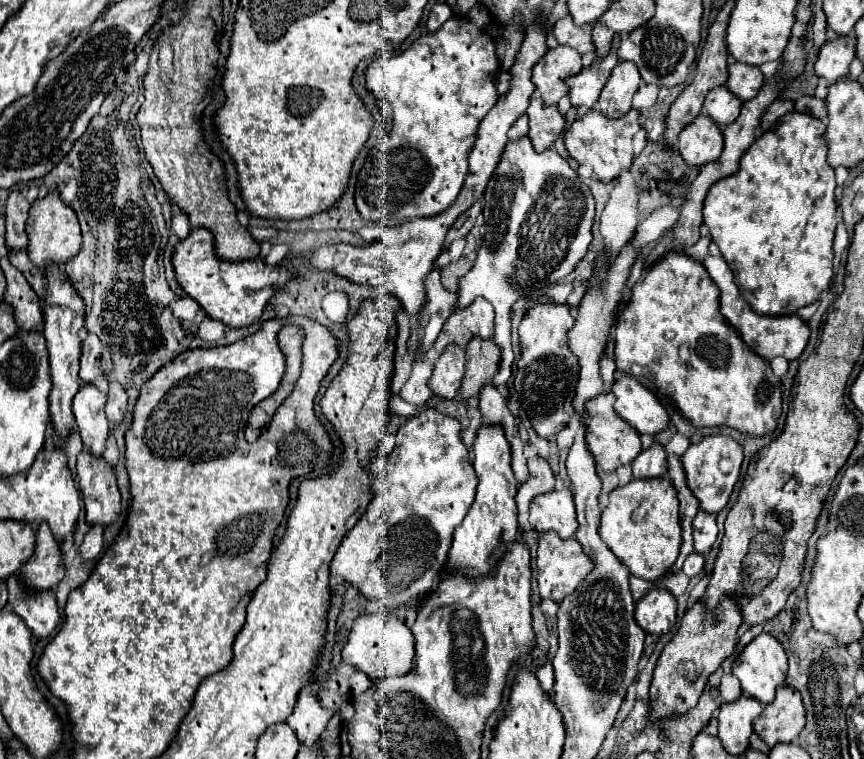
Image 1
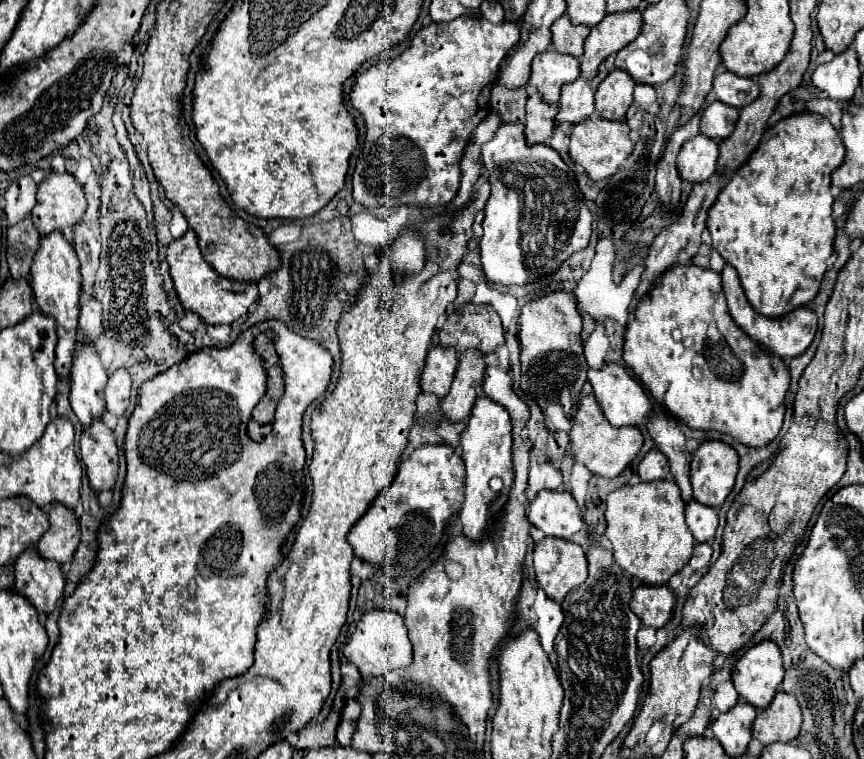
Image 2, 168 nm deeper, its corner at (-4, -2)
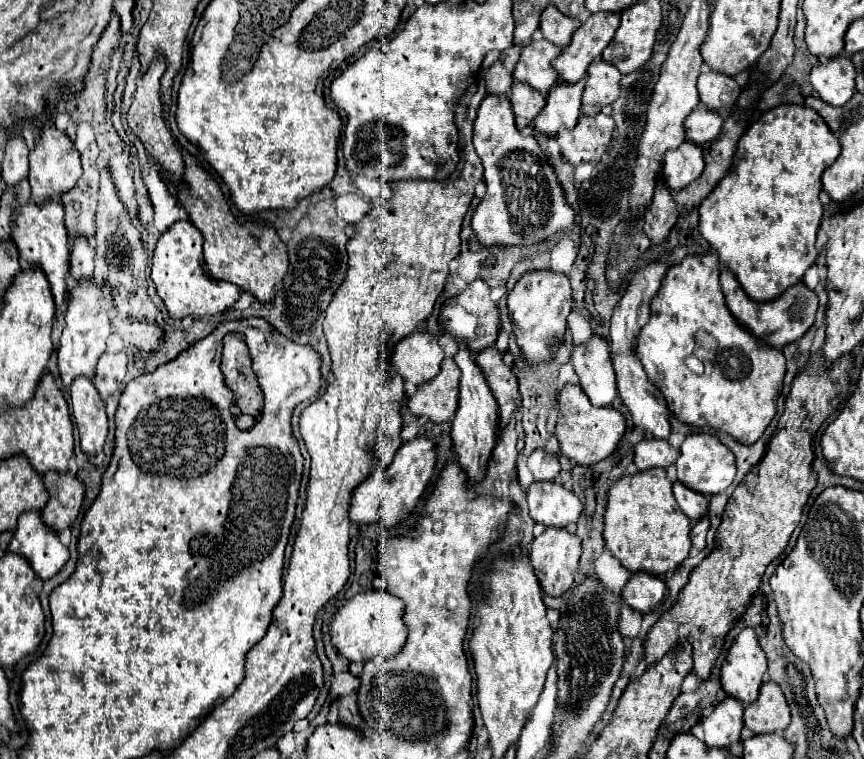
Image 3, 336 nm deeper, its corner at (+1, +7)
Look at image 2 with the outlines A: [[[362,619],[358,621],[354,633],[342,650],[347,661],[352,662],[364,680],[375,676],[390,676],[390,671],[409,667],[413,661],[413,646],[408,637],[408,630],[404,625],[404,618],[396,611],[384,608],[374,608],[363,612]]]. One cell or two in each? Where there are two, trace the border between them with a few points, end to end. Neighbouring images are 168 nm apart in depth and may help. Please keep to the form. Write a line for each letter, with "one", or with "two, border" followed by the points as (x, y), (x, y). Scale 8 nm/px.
A: one

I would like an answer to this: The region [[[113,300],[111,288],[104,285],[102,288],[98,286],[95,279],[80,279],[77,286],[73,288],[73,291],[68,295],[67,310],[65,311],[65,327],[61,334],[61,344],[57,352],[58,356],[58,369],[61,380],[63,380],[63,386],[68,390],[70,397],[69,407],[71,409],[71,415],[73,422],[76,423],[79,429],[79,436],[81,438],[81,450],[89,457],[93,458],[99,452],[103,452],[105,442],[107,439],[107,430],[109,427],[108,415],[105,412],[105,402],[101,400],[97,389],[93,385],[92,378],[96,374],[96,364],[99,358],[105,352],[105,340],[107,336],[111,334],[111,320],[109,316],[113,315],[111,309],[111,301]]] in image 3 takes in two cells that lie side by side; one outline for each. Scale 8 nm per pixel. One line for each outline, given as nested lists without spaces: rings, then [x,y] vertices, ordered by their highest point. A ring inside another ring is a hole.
[[[80,279],[77,286],[73,288],[73,291],[68,295],[67,310],[65,311],[65,327],[61,334],[61,344],[57,352],[58,356],[58,369],[61,380],[63,380],[63,386],[70,389],[71,384],[76,378],[84,377],[89,380],[94,378],[96,374],[96,364],[99,358],[105,352],[105,340],[107,336],[111,334],[111,320],[109,316],[113,315],[111,309],[111,301],[113,300],[111,288],[104,285],[102,288],[98,286],[95,279]]]
[[[76,378],[68,390],[73,422],[79,429],[81,450],[93,458],[103,452],[109,427],[105,402],[101,400],[92,380]]]

